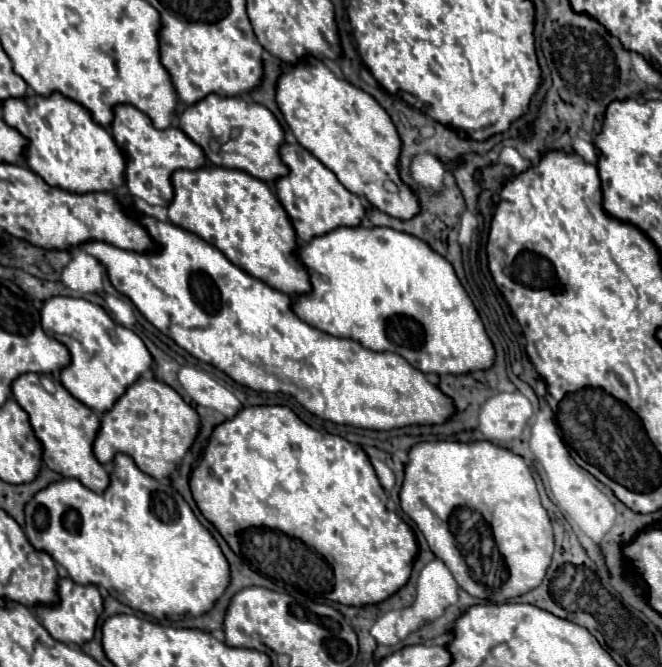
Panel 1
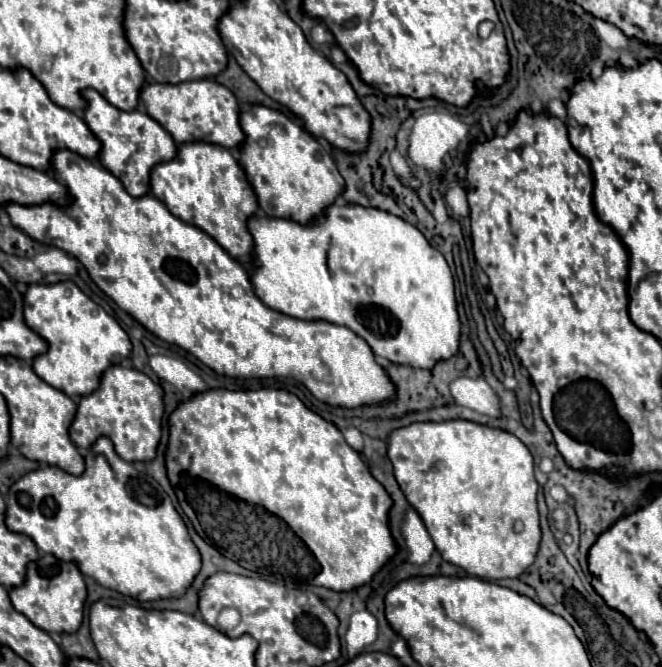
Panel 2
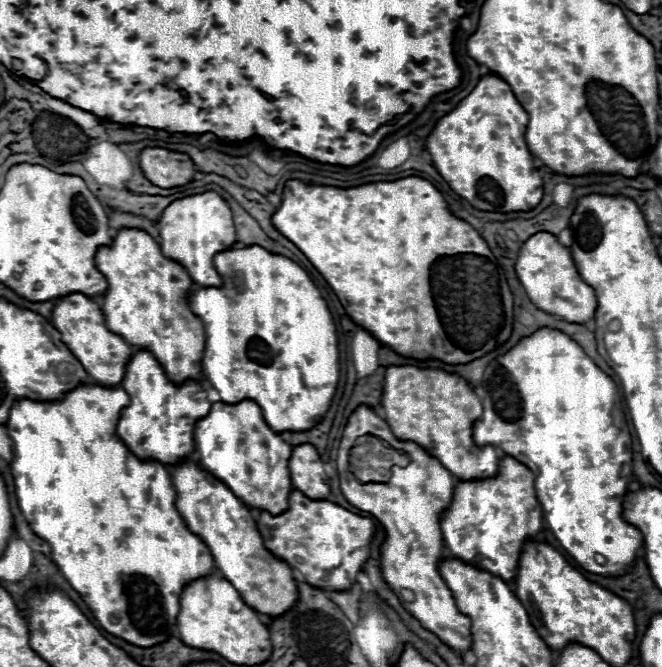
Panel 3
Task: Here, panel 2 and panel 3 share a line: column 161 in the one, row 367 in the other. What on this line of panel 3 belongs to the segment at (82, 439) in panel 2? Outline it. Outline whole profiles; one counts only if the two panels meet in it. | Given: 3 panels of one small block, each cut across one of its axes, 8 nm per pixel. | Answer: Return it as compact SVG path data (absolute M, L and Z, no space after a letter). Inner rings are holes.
M412 364L388 366L382 388L382 410L396 438L412 440L426 448L452 476L472 480L496 474L498 450L480 448L472 440L472 422L482 416L482 402L458 374Z

